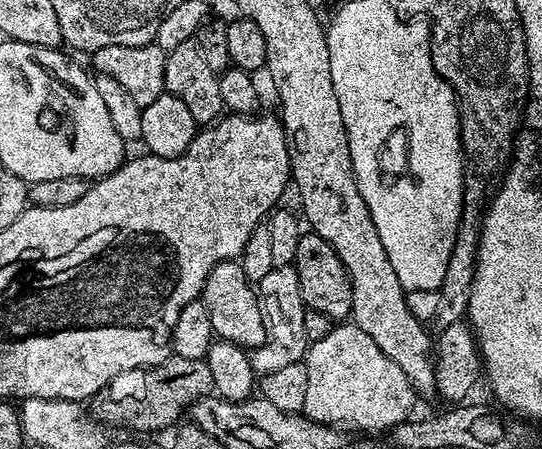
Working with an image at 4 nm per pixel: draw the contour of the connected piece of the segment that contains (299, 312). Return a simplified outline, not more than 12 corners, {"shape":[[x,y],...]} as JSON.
{"shape":[[294,266],[257,281],[267,341],[250,353],[260,377],[307,355],[308,307]]}

